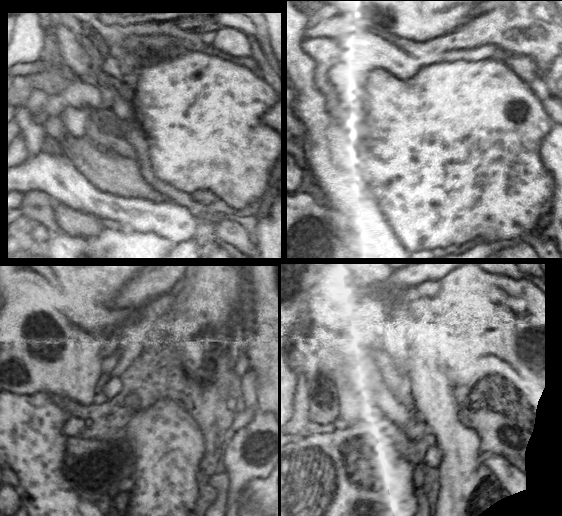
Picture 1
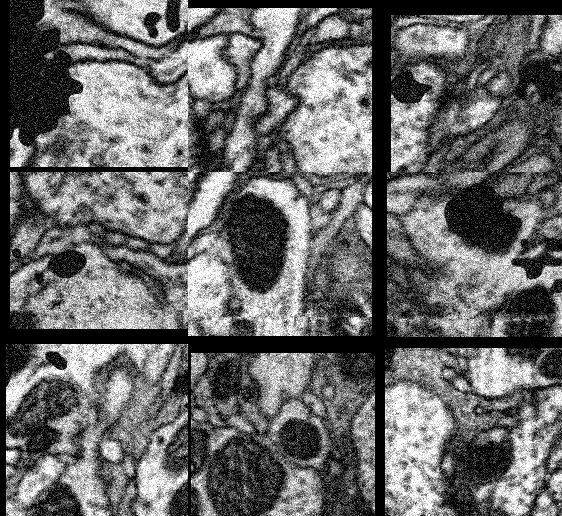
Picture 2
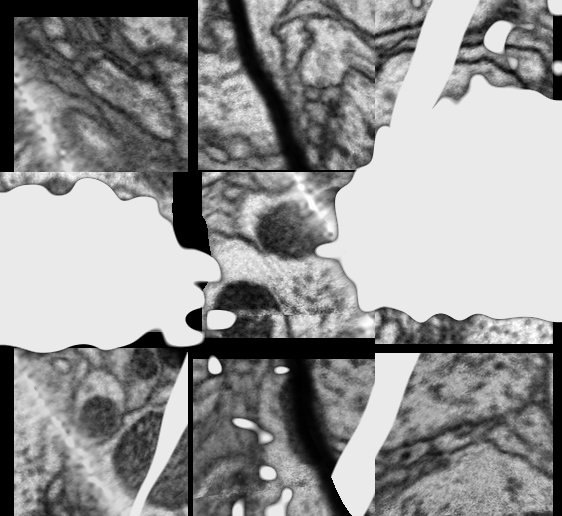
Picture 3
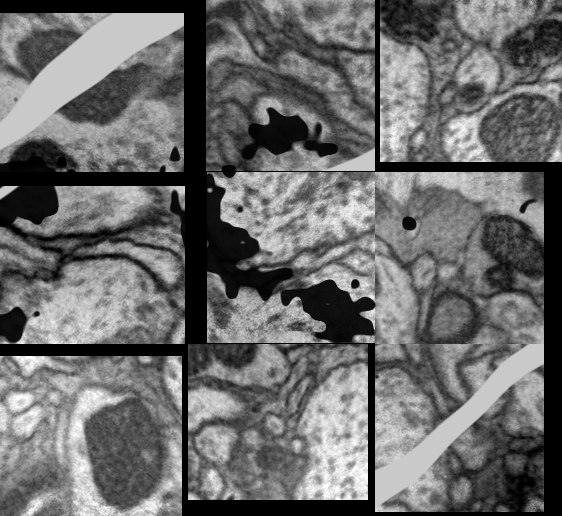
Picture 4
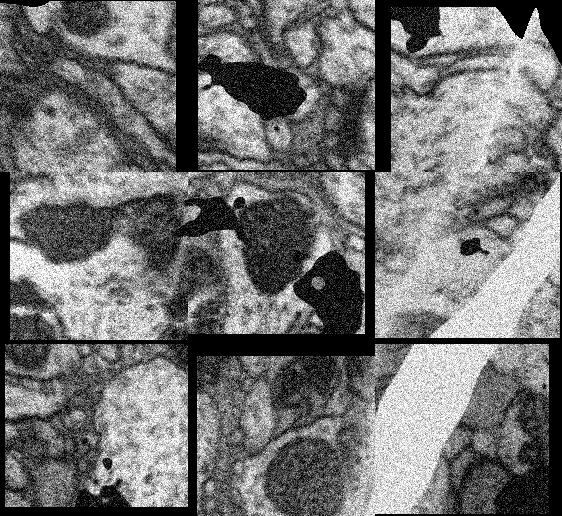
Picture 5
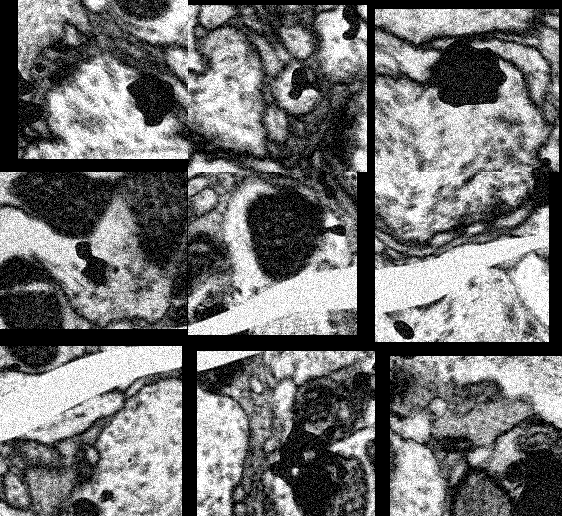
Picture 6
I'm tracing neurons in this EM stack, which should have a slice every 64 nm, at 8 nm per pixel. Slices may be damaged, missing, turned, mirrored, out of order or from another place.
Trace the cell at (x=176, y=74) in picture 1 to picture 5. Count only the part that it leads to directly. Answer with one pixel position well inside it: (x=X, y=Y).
(x=222, y=110)

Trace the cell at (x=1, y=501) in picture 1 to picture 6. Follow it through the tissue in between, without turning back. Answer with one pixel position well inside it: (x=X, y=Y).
(x=17, y=493)

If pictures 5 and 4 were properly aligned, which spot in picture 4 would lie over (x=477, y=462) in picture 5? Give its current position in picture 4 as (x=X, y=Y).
(x=441, y=287)

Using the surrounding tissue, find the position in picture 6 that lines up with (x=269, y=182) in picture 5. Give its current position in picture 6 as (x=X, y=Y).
(x=277, y=172)

